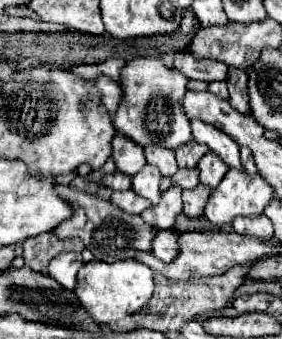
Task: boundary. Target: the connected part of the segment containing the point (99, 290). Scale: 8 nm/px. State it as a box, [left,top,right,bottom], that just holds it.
[75,259,153,323]

